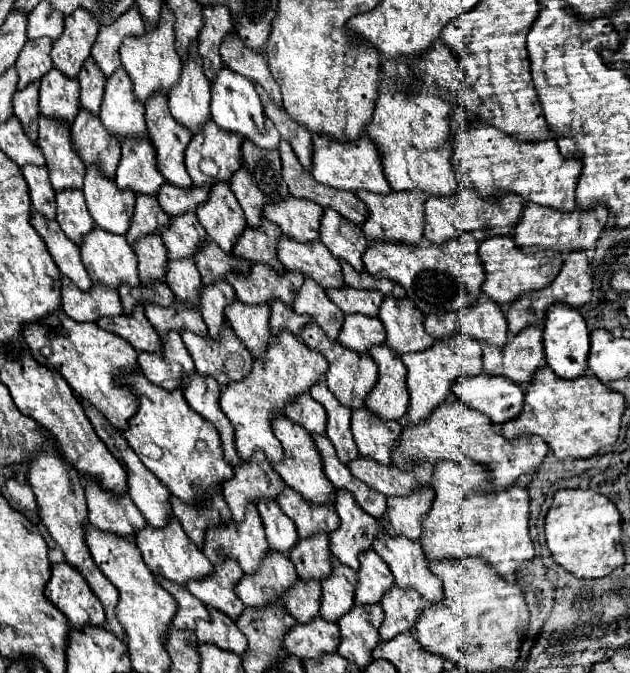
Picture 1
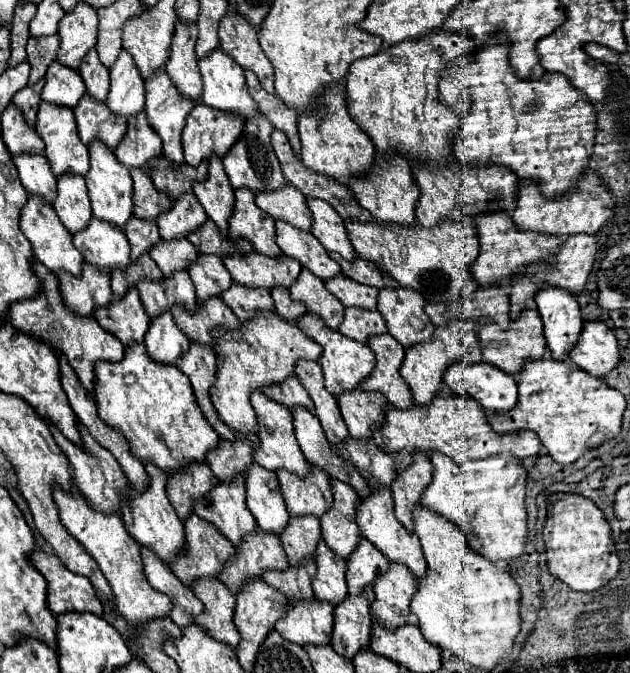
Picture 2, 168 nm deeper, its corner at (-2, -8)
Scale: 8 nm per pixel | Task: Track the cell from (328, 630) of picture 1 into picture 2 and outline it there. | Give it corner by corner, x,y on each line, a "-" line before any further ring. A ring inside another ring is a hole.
289,602
289,612
275,624
275,630
299,646
325,646
333,634
333,606
327,602

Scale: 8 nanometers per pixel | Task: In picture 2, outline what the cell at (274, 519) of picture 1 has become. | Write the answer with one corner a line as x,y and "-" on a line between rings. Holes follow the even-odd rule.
253,464
247,472
247,508
255,514
259,528
271,534
281,534
289,524
289,514
279,490
279,480
275,472
263,470

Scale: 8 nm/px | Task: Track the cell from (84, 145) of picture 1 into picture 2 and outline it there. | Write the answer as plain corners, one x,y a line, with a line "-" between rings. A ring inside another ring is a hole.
83,96
79,106
73,110
79,138
83,144
91,144
93,140
101,140
107,148
115,150
127,132
127,120
115,118
105,102
95,102
91,96

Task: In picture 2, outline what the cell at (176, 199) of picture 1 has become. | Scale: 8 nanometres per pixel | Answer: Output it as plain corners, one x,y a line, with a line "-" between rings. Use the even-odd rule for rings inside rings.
159,156
151,162
151,166
155,168
155,172
151,174
155,188
167,194
171,200
177,200
185,192
193,192
195,182
207,180
207,162
203,162
203,166
197,168
179,166
177,172
177,168
171,168
171,164
163,156

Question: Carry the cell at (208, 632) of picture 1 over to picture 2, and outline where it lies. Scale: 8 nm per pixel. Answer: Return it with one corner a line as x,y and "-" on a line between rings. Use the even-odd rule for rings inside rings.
203,578
193,584
195,594
205,604
203,614
195,618
195,622
215,640
235,648
239,644
239,632
233,624
233,608
235,596
225,588
225,584
217,578

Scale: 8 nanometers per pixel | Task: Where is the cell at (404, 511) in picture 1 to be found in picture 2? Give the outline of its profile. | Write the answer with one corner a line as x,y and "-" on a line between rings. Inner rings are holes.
415,452
411,468
399,472
391,488
393,504
395,504
393,508
395,518
405,526
407,532
415,532
413,510
419,504
421,494
429,482
431,482
431,460
427,454

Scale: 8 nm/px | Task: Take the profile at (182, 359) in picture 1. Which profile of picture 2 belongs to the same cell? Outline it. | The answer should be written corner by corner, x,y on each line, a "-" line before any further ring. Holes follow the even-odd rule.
171,312
151,320
149,332
145,334
145,348
149,358
165,366
175,366
177,360
187,354
189,344
189,338
173,322

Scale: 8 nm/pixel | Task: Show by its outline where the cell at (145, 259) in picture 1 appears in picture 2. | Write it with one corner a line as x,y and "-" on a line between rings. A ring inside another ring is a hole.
133,216
123,230
131,244
131,262
137,262
143,254
147,254
155,244
161,242
155,222
143,222

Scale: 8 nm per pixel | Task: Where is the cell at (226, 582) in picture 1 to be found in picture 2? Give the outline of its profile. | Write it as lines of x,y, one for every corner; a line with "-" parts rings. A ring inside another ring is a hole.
197,514
185,520
185,536
187,536
187,552
177,562
175,560
171,562
171,572
189,588
199,578
217,578
223,572
225,564
237,554
235,546
227,542
227,538
223,538
223,534
215,530
215,526
197,518

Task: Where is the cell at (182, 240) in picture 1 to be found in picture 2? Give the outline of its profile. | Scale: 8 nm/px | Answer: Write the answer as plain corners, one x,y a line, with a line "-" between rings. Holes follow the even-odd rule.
183,194
183,198
173,202
169,212
157,218
157,226
163,240
177,240
201,228
205,220
207,220
207,214
203,206
199,206
199,200
195,198
195,194

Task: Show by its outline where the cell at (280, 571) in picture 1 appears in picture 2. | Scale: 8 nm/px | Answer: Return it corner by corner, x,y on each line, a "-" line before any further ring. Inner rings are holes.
257,530
237,548
237,558
227,562
227,568
221,572
223,578
219,580
233,594
239,594
251,578
261,578
269,570
283,572
287,568
287,554
283,554
279,536

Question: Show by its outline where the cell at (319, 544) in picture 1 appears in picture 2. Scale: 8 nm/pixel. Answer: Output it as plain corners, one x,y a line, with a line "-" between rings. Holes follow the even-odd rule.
315,516
291,518
289,526
283,530
279,538
289,558
289,564
299,566
303,560
315,558
317,554
317,544
321,540
319,518

